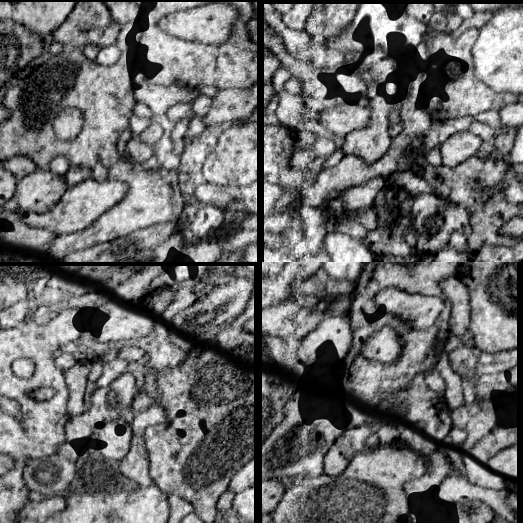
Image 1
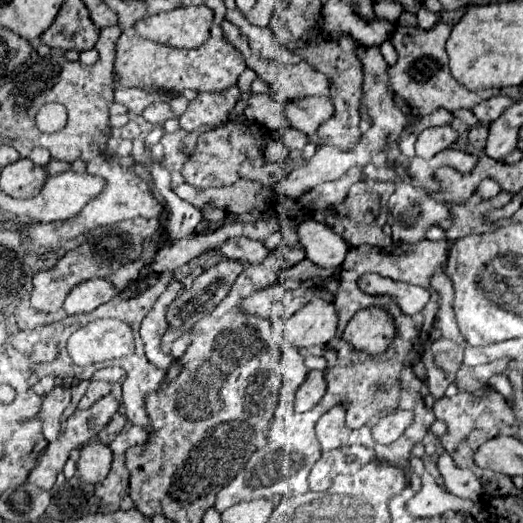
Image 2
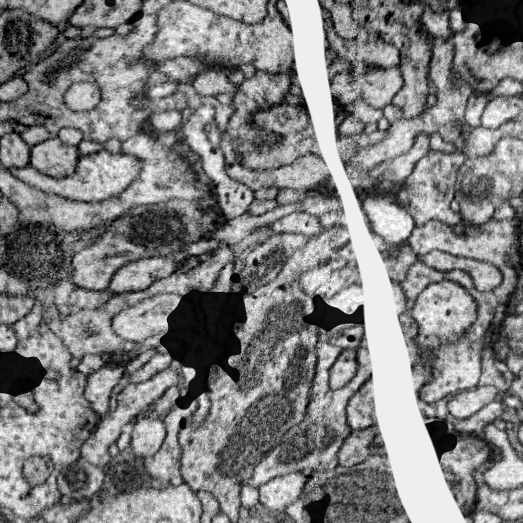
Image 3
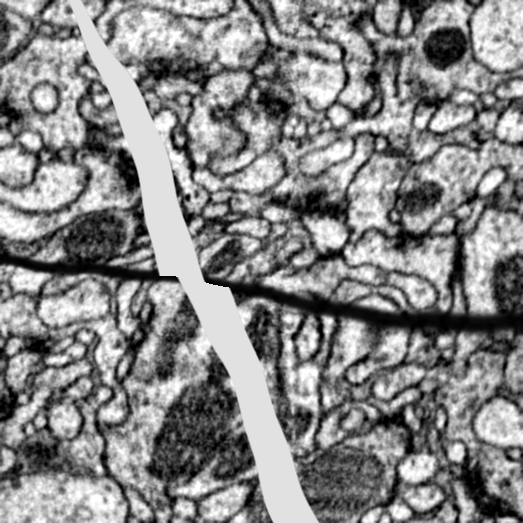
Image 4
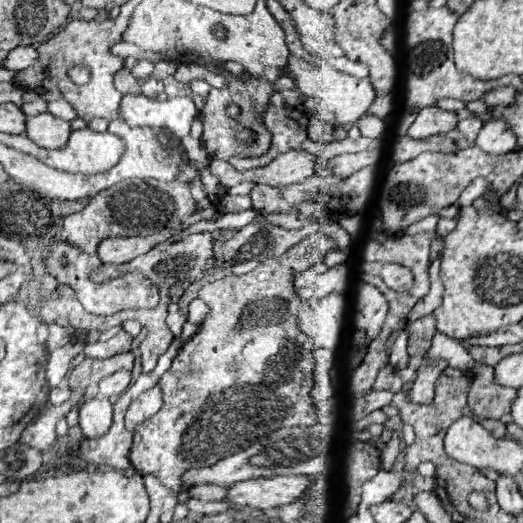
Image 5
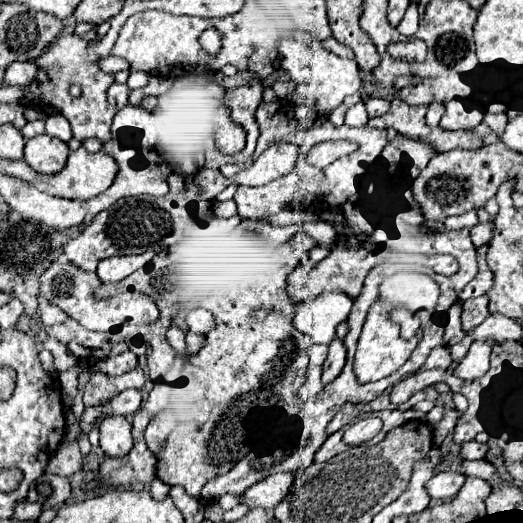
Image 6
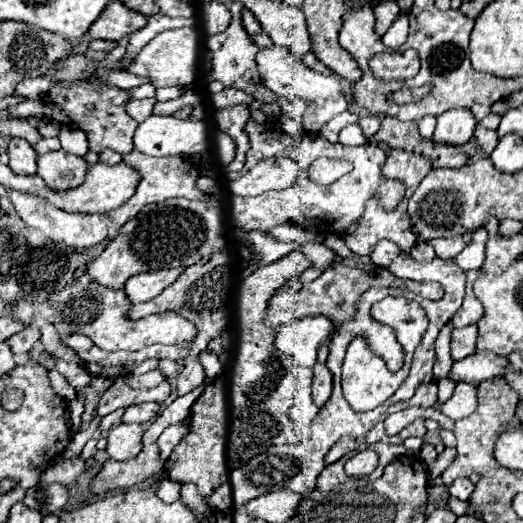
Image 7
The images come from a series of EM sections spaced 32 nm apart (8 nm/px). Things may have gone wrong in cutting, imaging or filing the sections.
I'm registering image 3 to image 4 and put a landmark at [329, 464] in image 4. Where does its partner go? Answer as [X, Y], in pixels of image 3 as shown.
[347, 482]

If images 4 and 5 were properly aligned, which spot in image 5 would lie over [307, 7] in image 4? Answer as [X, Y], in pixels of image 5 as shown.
[333, 28]

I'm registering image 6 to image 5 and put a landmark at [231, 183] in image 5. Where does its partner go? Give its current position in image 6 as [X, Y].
[219, 189]

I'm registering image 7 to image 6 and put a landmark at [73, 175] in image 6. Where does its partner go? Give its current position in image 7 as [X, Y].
[93, 188]

